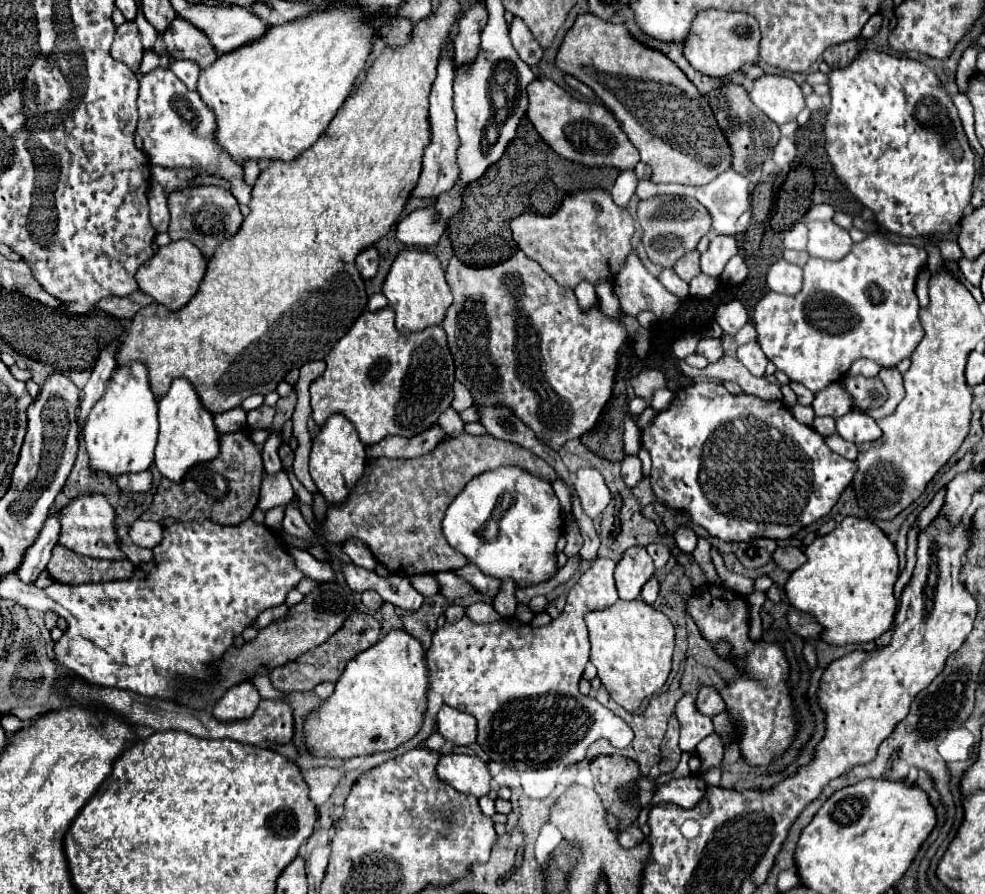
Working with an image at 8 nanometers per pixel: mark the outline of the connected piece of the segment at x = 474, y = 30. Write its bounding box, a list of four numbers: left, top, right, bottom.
[453,5,487,69]

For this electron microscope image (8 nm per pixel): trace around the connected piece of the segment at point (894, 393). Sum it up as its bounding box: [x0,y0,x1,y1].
[869,367,905,419]

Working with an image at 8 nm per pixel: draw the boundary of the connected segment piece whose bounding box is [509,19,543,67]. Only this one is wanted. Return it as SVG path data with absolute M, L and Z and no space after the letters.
M513 19L509 31L511 31L511 41L513 41L513 47L519 55L519 59L525 61L529 67L537 65L543 57L543 49L537 45L531 31L525 29L525 23L519 19Z

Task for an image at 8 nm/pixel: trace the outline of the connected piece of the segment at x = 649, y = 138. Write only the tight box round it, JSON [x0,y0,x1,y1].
[557,13,731,185]

